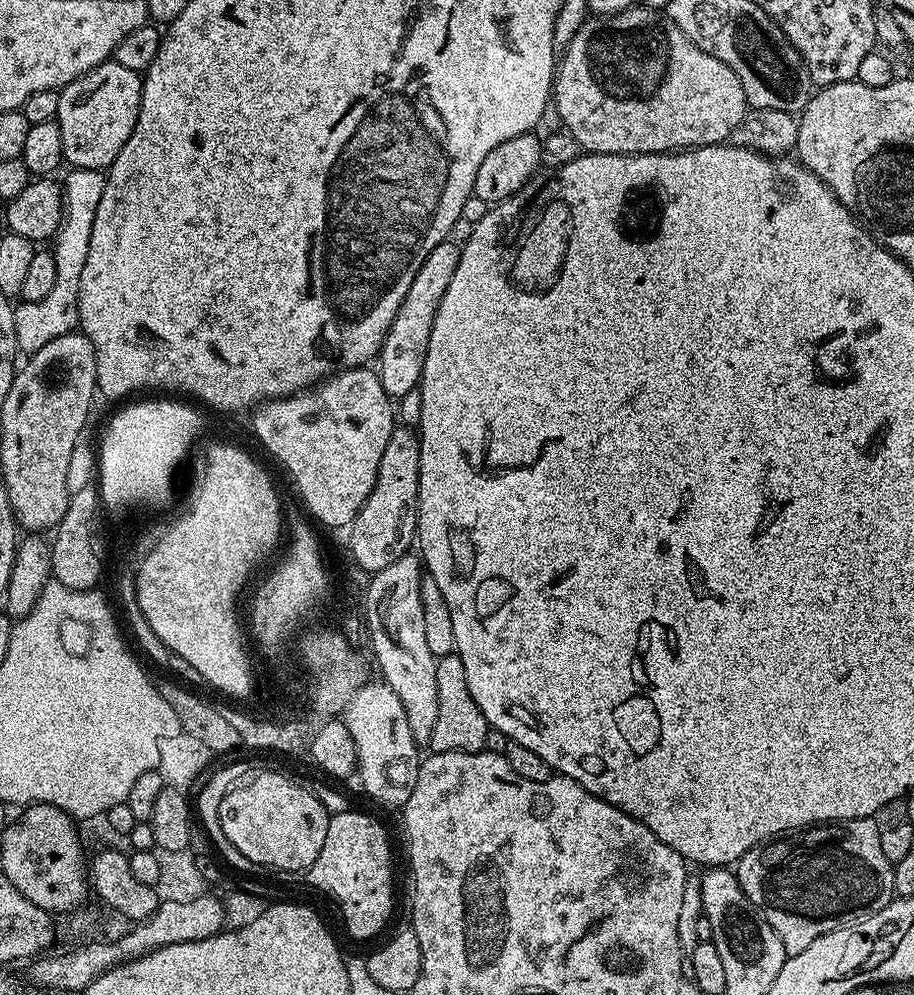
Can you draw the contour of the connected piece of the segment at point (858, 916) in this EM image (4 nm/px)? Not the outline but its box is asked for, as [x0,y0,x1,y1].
[734,818,894,956]

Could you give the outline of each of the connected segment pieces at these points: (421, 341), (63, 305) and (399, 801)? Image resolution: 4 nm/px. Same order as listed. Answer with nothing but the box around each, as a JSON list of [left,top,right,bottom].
[[378,239,460,398],[14,168,104,350],[346,687,422,810]]

